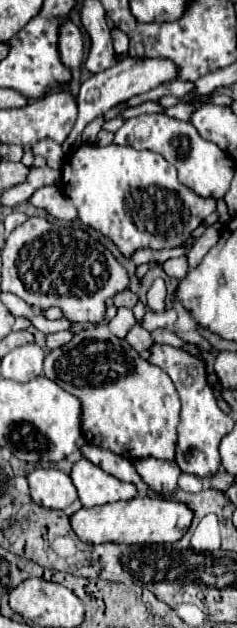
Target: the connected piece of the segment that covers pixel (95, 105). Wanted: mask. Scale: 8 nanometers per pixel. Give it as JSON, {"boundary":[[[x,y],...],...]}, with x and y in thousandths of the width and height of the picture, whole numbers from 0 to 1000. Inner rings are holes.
{"boundary":[[[553,89],[536,96],[494,99],[451,115],[418,115],[418,118],[392,118],[384,124],[367,124],[342,134],[342,146],[329,148],[325,154],[325,191],[283,221],[257,231],[270,245],[291,247],[308,242],[300,239],[316,239],[346,229],[342,212],[384,191],[401,191],[409,185],[435,185],[485,166],[502,166],[519,159],[544,159],[570,150],[629,146],[637,140],[662,140],[671,134],[713,131],[730,124],[738,124],[738,102],[722,102],[722,96],[570,96]]]}

